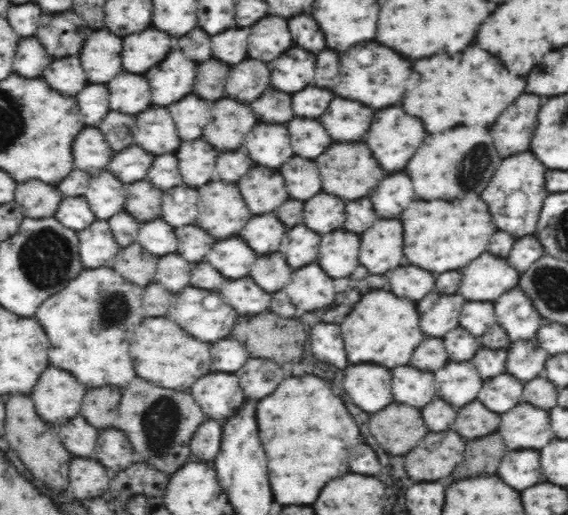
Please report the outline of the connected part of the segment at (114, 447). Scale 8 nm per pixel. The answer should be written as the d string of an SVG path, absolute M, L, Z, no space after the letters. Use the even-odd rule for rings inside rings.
M101 431L94 458L107 469L118 472L127 469L133 463L133 446L123 431Z

